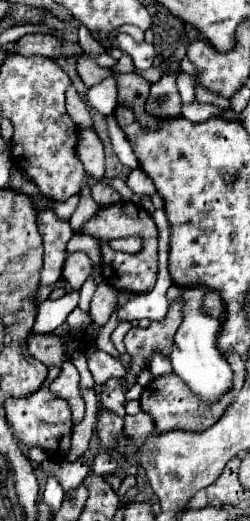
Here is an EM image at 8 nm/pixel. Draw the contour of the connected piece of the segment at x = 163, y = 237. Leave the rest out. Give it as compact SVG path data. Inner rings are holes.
M158 209L152 214L156 226L158 226L158 280L152 292L148 294L134 294L128 298L128 302L124 306L118 308L118 320L120 322L132 322L132 320L164 320L170 308L170 300L166 298L166 292L170 286L174 286L170 272L168 272L168 242L170 242L170 226L166 220L166 212L164 209Z

